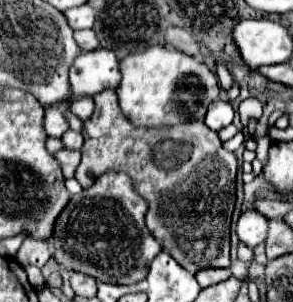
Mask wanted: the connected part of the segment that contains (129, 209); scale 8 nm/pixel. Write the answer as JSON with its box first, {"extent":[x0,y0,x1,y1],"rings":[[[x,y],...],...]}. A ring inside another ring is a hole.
{"extent":[53,173,161,283],"rings":[[[105,173],[89,189],[73,195],[59,215],[53,233],[55,259],[65,269],[81,271],[103,283],[137,283],[147,277],[149,263],[161,245],[145,225],[145,199],[133,189],[125,173]]]}

